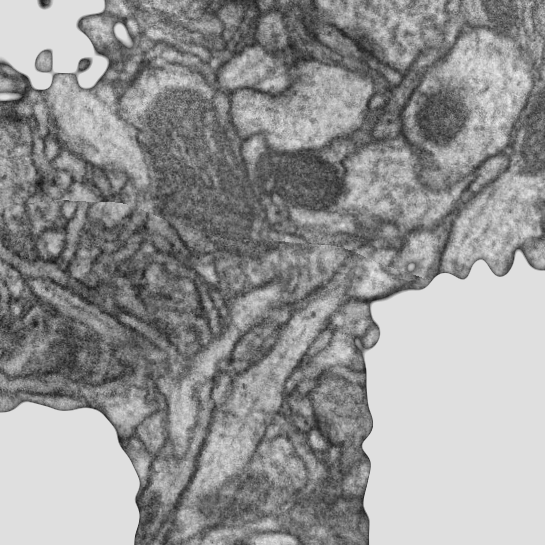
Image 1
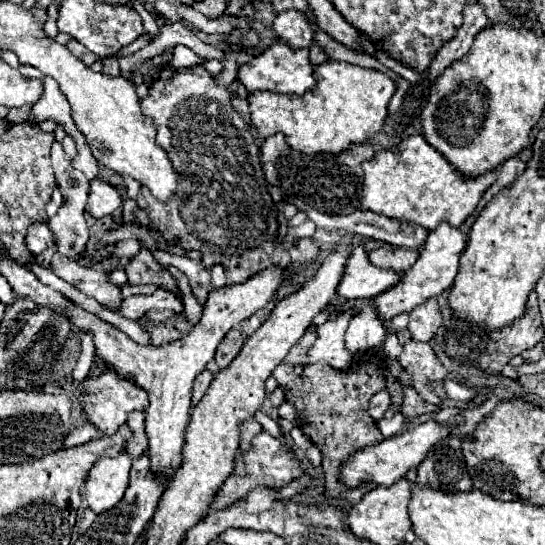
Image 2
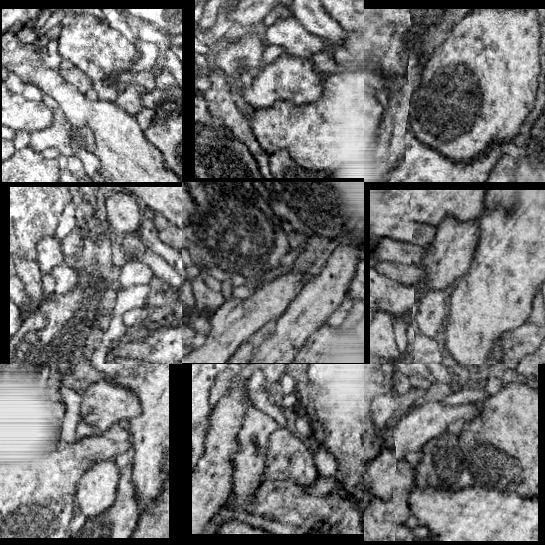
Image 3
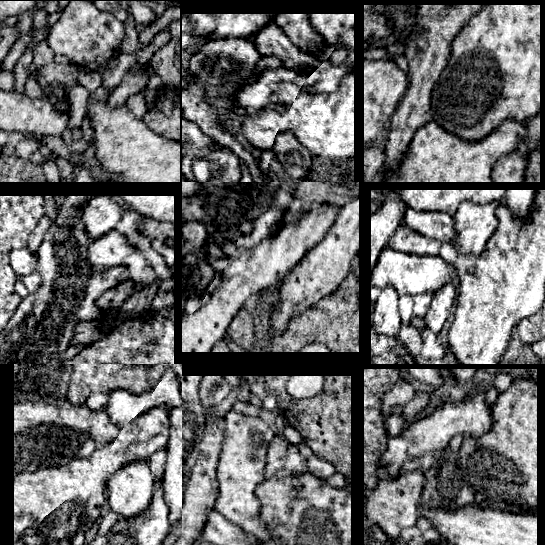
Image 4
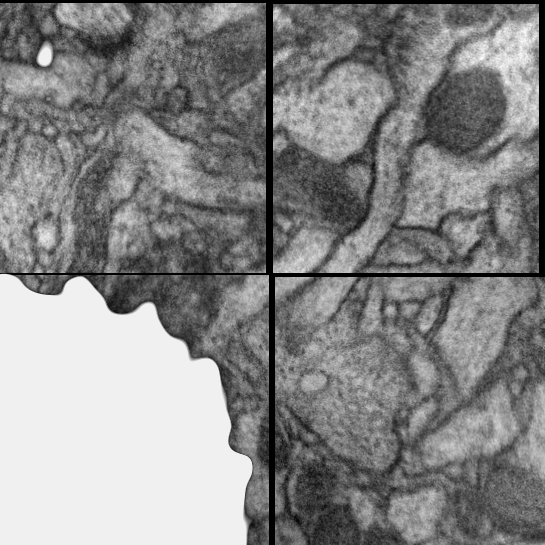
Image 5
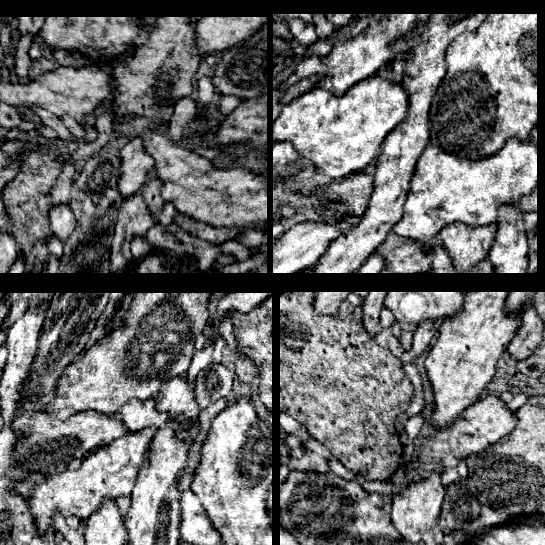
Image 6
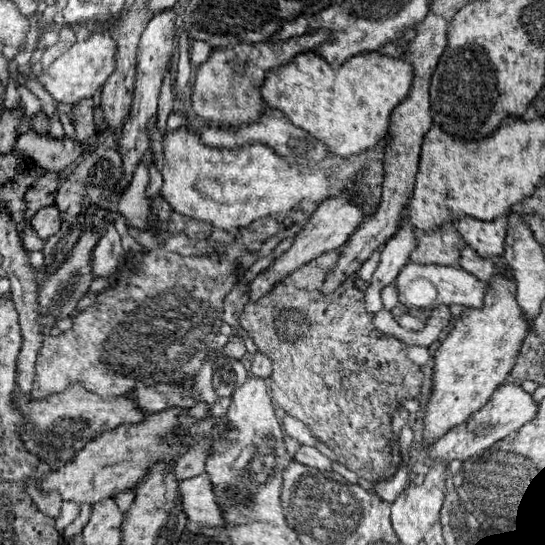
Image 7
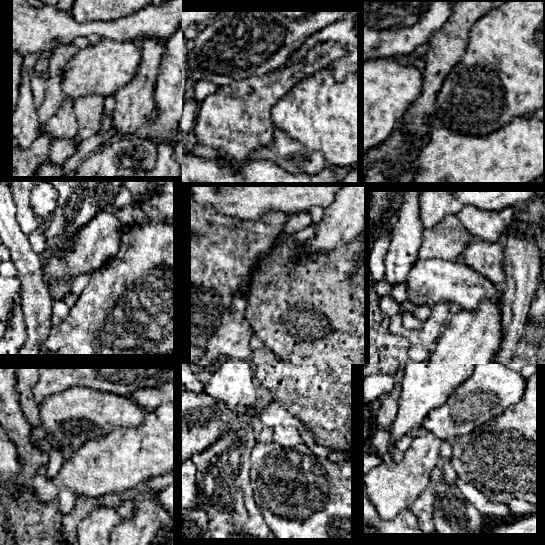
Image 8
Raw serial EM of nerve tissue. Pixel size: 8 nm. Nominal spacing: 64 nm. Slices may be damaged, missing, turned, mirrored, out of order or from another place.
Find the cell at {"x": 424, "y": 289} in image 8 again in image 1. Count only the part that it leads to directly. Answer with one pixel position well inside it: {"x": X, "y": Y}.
{"x": 200, "y": 203}

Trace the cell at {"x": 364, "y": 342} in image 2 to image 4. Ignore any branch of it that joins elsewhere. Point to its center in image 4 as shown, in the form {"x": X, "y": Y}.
{"x": 386, "y": 319}

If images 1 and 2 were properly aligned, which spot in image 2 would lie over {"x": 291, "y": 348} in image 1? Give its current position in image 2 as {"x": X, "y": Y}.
{"x": 273, "y": 346}

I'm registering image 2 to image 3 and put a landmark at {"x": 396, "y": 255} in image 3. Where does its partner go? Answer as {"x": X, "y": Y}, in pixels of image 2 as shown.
{"x": 393, "y": 232}

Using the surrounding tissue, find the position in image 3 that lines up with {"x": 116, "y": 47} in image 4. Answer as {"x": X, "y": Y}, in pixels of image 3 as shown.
{"x": 122, "y": 60}

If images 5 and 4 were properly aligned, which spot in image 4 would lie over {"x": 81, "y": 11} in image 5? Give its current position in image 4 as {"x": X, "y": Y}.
{"x": 75, "y": 35}

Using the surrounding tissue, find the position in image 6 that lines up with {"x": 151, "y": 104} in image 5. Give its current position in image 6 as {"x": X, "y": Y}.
{"x": 156, "y": 114}

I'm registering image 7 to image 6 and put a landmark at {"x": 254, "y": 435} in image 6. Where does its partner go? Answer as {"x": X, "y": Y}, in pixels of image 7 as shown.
{"x": 266, "y": 428}

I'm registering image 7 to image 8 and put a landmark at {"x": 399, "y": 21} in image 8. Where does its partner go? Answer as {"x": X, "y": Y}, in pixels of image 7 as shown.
{"x": 391, "y": 11}

